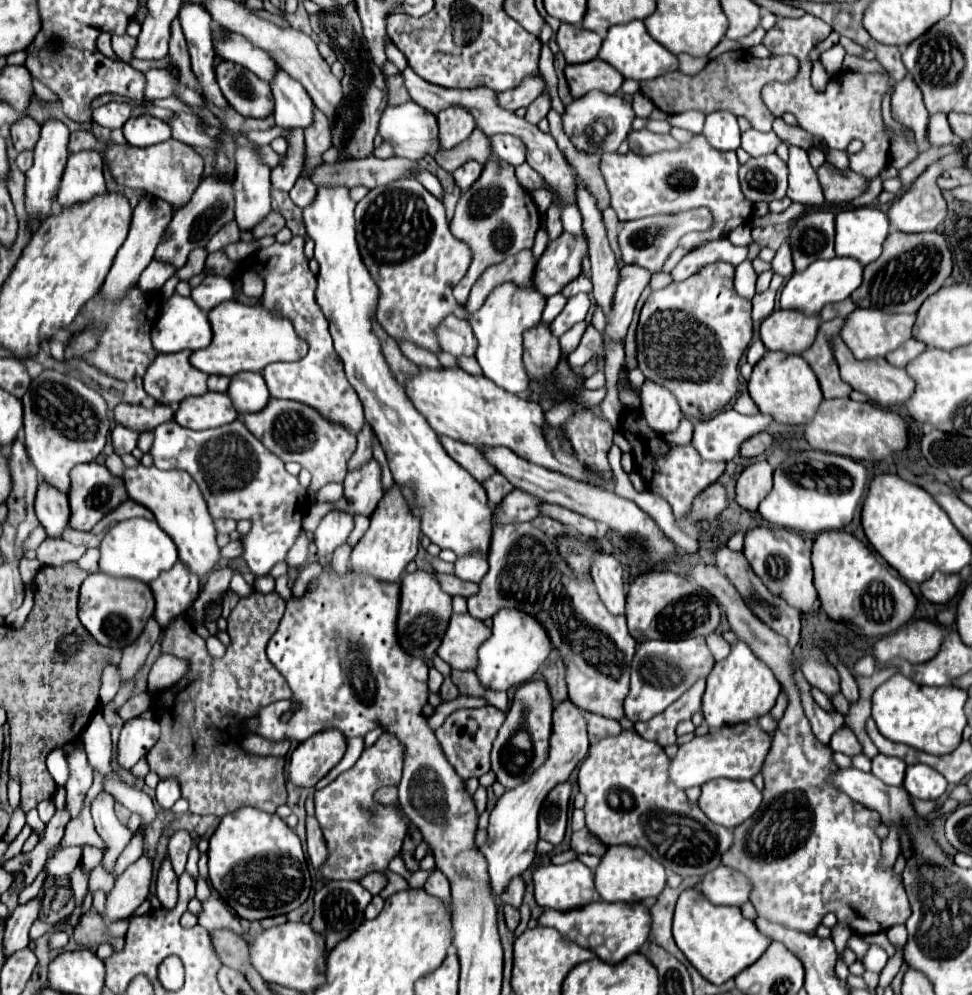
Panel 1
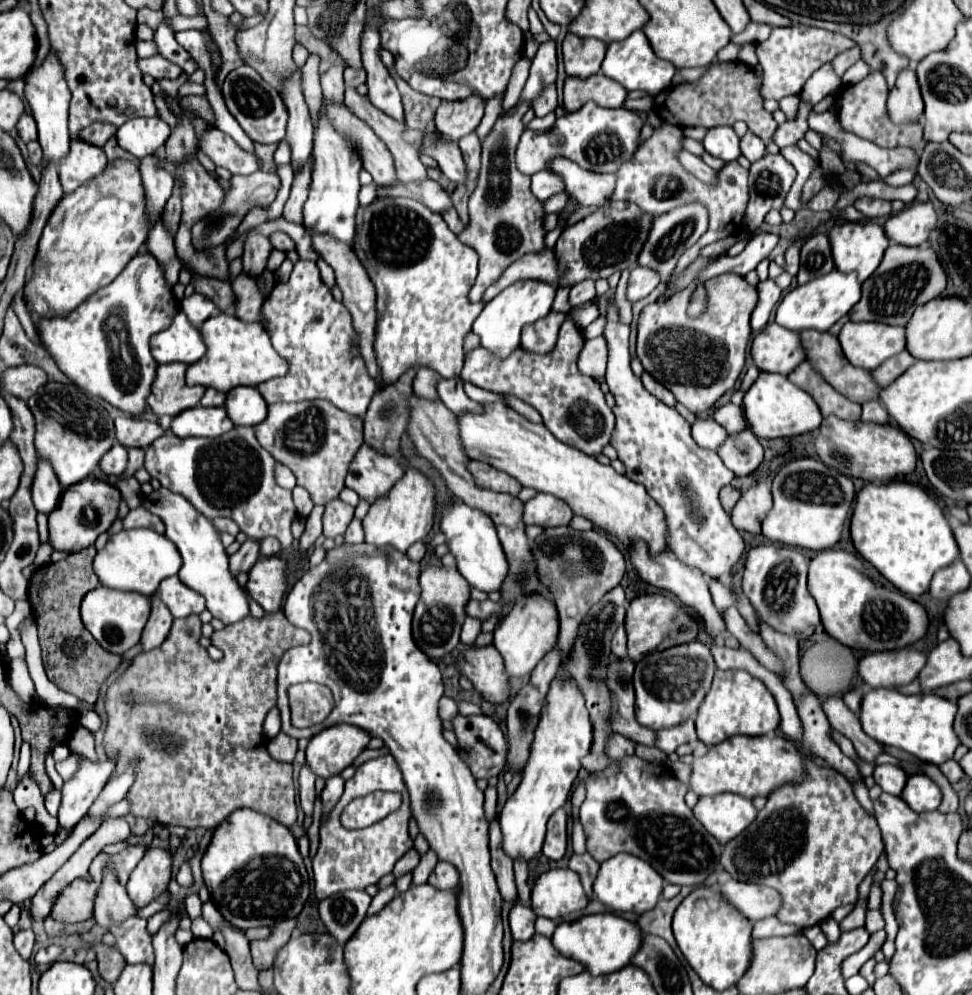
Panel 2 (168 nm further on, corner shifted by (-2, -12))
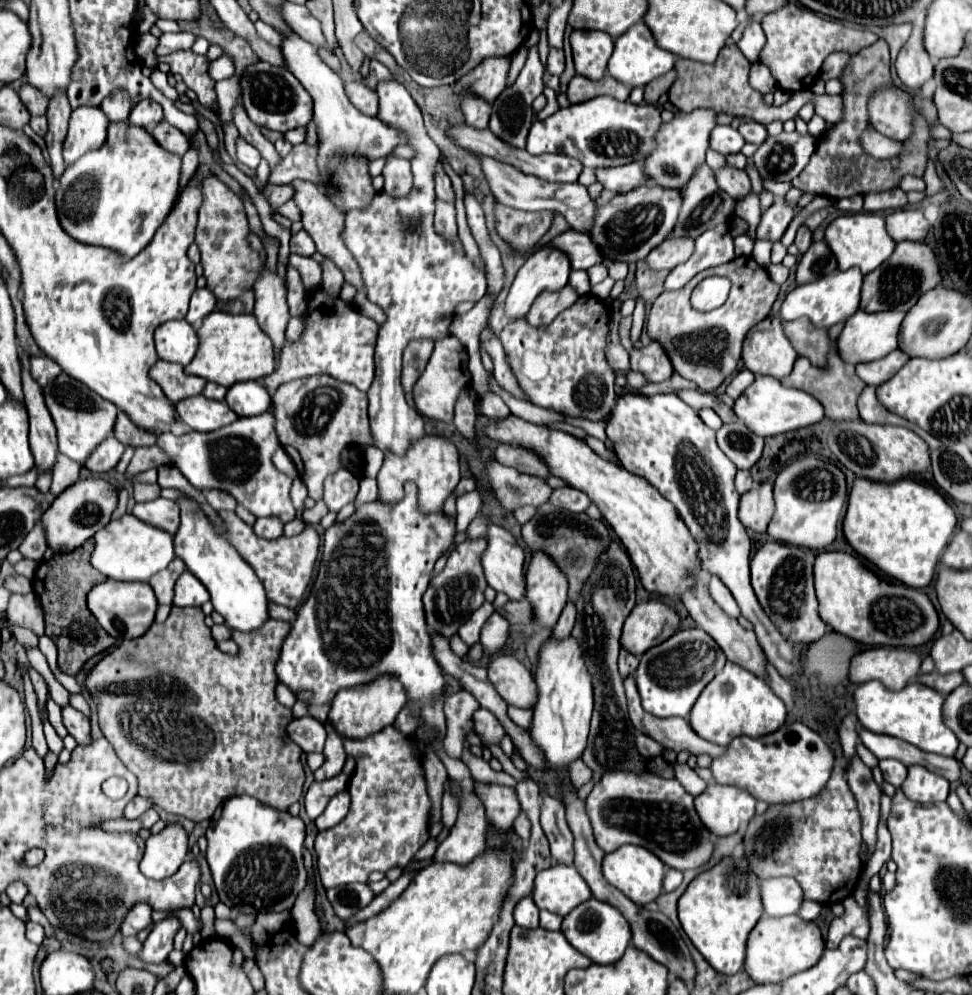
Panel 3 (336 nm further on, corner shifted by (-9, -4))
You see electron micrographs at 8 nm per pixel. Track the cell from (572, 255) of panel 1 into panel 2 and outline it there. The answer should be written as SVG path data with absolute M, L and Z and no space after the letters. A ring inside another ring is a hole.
M608 202L574 226L566 226L556 244L558 262L566 270L560 284L572 286L586 278L608 278L614 272L634 268L642 250L642 242L646 242L646 234L650 232L652 220L654 218L650 218L650 214L642 214L642 210L630 202Z

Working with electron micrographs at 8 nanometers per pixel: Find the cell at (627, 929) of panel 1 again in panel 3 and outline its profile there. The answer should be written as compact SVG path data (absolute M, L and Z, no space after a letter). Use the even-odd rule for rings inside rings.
M589 898L581 906L577 906L569 916L563 918L561 932L569 940L573 948L591 958L595 964L613 964L617 962L627 946L631 944L631 926L625 922L623 914L605 902L597 902L597 898Z

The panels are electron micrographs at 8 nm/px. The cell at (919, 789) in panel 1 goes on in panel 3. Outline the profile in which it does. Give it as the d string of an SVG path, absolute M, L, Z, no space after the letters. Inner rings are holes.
M911 766L909 776L903 782L901 790L913 802L921 802L921 804L943 802L949 794L949 780L933 774L923 766Z

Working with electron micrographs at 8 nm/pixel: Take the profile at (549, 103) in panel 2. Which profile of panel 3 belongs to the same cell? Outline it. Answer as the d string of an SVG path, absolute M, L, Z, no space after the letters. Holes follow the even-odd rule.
M551 50L549 52L549 60L547 60L547 66L545 66L545 72L549 74L555 74L555 76L561 76L565 70L565 60L563 60L563 52L559 50Z

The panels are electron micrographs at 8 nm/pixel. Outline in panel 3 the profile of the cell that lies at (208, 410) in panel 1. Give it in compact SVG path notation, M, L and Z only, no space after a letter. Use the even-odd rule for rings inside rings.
M203 394L177 402L175 410L179 420L183 420L191 430L197 430L197 432L213 432L239 418L227 406L227 402L209 400Z

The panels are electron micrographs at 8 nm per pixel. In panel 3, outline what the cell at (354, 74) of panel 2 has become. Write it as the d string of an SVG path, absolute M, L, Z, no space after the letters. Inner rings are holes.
M371 60L371 64L369 64L369 76L367 76L369 88L375 90L375 86L377 86L377 82L379 82L381 78L393 78L393 76L391 76L391 72L389 72L381 62Z

